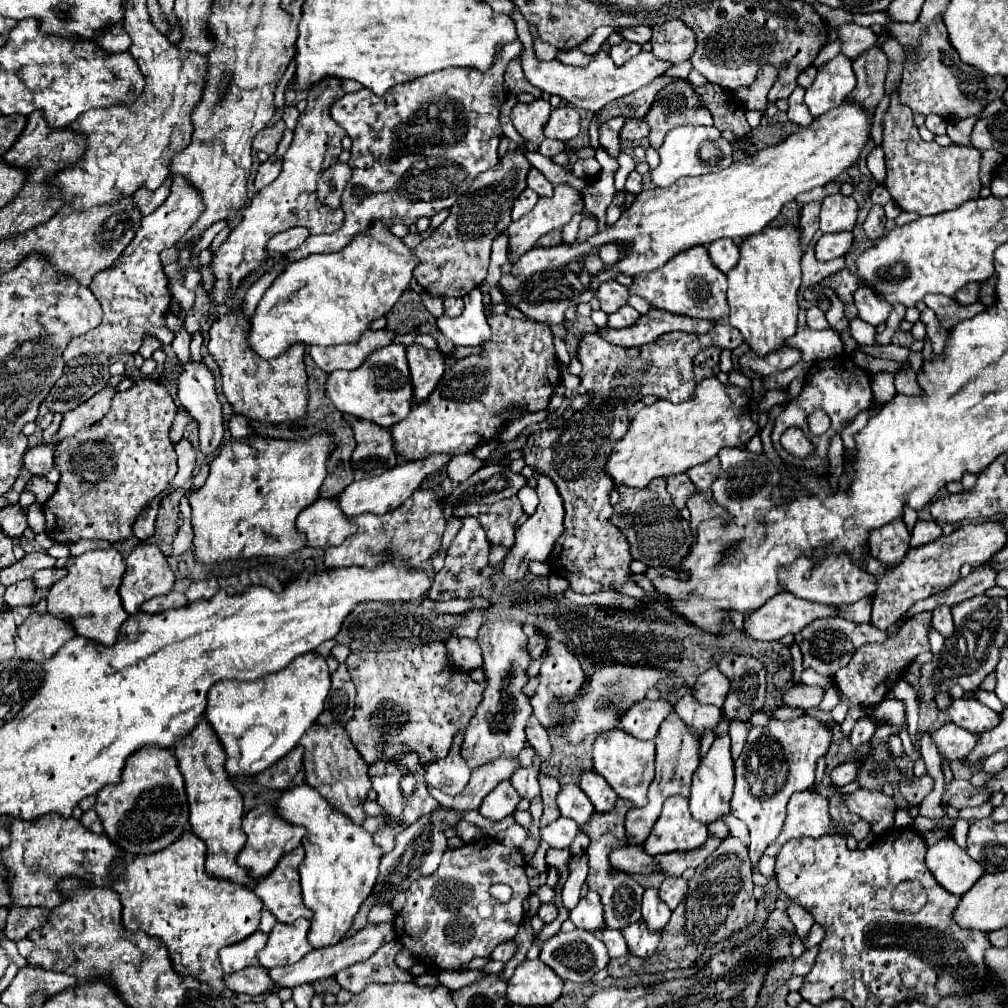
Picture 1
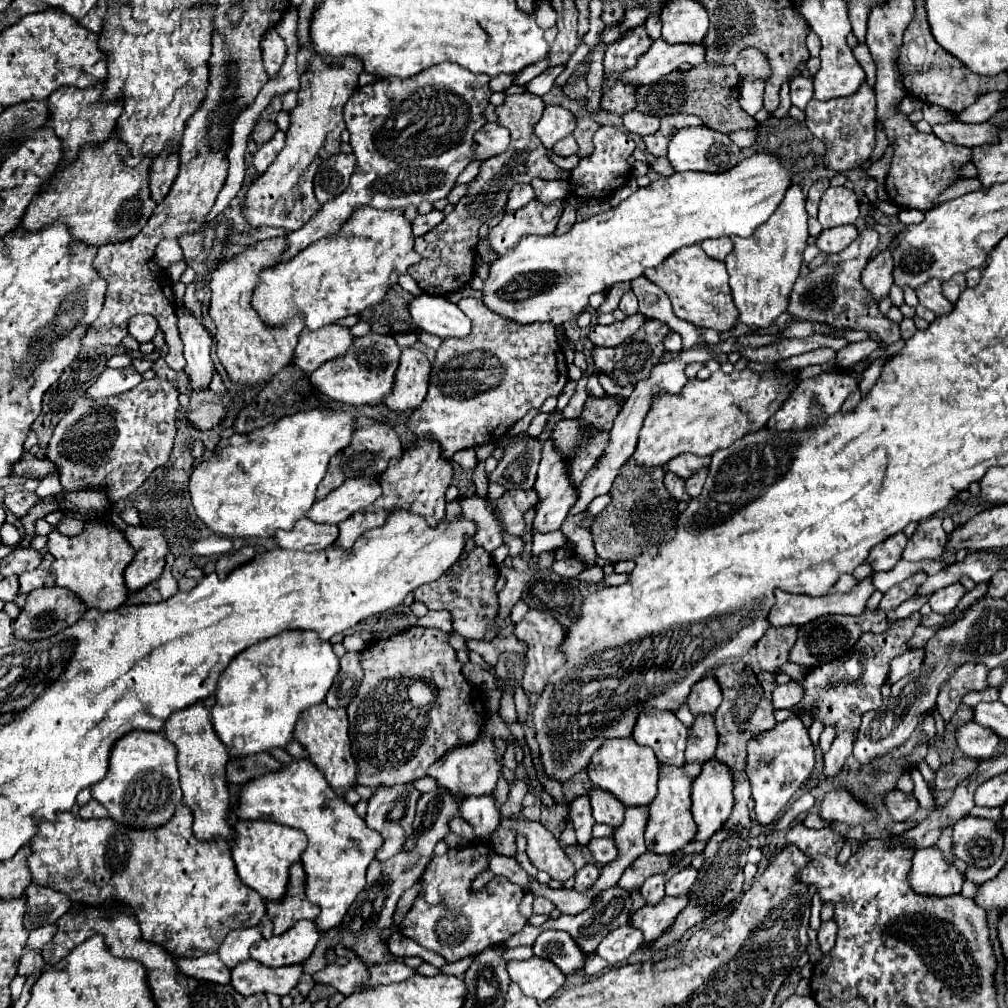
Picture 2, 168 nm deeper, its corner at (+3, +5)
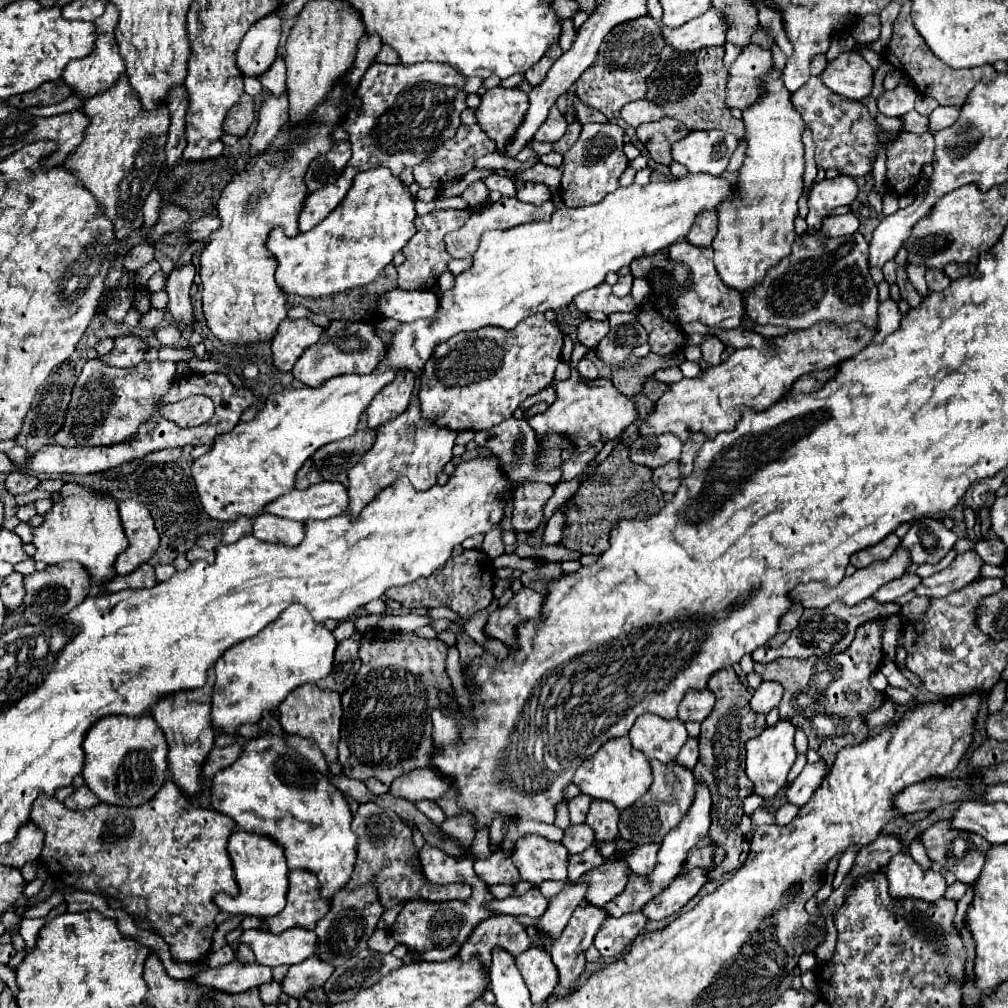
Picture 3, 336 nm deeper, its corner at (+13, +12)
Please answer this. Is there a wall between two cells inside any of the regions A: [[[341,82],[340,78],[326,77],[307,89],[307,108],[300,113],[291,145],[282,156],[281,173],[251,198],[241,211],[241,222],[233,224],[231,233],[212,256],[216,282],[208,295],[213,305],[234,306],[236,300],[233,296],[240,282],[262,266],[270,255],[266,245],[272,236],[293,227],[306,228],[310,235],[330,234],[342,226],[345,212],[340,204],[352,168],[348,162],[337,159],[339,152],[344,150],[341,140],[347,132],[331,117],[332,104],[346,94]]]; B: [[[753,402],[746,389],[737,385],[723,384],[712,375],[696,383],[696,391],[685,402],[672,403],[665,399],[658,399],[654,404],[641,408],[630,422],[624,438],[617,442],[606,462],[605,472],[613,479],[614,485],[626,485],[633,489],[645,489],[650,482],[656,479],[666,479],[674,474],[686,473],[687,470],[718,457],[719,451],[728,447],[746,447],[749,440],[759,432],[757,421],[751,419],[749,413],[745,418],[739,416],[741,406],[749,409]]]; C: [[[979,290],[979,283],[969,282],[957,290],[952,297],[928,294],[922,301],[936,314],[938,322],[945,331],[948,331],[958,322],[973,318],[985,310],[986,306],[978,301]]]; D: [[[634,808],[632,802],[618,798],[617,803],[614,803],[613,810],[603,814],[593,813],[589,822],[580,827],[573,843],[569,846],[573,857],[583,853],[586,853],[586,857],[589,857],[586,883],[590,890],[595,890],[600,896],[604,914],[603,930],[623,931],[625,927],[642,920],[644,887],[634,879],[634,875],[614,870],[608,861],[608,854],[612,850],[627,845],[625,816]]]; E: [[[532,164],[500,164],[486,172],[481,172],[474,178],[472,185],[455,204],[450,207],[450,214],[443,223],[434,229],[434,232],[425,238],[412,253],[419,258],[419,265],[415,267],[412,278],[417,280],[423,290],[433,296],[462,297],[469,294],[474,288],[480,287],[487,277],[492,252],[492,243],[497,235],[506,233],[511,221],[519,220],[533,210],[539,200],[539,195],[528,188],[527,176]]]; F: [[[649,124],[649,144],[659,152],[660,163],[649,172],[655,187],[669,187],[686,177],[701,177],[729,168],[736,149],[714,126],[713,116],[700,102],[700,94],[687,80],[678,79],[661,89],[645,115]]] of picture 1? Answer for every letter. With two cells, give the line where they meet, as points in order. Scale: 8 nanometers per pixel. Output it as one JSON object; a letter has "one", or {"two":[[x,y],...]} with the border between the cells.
{"A":{"two":[[337,161],[330,164],[318,177],[316,181],[316,195],[324,205],[339,208]]},"B":"one","C":{"two":[[952,296],[963,305],[978,301]]},"D":{"two":[[580,828],[590,838],[590,842],[584,850],[585,852]]},"E":{"two":[[527,186],[514,200],[510,213],[512,220]]},"F":{"two":[[713,126],[703,126],[700,124],[678,125],[664,136],[658,150]]}}

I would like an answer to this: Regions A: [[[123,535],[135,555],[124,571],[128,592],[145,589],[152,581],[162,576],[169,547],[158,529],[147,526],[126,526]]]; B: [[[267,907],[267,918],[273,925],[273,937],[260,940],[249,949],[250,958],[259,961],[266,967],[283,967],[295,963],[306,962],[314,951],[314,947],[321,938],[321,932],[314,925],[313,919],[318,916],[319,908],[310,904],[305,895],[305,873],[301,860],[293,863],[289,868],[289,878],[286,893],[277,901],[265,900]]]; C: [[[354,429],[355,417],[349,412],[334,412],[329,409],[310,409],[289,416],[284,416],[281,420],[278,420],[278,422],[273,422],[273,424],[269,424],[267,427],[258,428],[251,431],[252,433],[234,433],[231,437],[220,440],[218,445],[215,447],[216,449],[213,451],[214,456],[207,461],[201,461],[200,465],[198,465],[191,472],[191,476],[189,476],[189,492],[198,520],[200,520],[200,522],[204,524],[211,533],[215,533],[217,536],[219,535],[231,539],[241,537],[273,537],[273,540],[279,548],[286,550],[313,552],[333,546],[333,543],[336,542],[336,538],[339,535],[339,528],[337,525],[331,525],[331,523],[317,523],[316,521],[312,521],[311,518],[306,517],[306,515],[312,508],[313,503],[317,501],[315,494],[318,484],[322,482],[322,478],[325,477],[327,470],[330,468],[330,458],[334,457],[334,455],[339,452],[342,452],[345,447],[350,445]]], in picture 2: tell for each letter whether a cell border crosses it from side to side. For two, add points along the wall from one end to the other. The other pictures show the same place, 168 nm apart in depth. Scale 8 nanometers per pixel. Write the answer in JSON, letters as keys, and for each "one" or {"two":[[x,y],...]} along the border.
{"A":"one","B":{"two":[[312,920],[300,919],[285,931],[274,935]]},"C":{"two":[[305,517],[302,516],[292,528],[279,528],[273,536]]}}

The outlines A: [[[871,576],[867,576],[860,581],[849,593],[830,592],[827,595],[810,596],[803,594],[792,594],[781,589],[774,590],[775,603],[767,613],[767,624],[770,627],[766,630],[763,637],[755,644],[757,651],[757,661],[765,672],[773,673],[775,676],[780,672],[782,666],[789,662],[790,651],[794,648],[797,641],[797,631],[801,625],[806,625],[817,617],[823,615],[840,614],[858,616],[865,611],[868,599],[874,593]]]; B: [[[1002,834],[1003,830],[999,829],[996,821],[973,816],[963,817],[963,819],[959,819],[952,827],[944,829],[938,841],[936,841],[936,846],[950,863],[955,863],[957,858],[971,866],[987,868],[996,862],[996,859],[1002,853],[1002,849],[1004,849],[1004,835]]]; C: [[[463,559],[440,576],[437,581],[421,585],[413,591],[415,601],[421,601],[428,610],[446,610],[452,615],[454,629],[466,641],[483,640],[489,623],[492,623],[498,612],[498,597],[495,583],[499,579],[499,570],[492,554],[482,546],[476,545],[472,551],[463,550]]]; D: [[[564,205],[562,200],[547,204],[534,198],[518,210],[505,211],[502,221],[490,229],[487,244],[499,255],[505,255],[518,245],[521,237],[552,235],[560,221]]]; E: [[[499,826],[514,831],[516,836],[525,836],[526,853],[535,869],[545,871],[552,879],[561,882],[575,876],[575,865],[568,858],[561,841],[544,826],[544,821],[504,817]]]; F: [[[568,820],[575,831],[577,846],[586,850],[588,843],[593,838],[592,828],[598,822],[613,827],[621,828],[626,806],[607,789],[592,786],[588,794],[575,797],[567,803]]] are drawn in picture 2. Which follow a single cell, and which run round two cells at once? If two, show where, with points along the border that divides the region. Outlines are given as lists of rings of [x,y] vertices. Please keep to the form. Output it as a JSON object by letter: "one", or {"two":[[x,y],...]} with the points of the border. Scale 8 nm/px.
{"A":{"two":[[770,626],[794,625],[798,627]]},"B":{"two":[[954,825],[952,827],[951,845],[952,853],[956,857]]},"C":"one","D":"one","E":"one","F":{"two":[[587,794],[592,809],[592,816],[596,821]]}}

